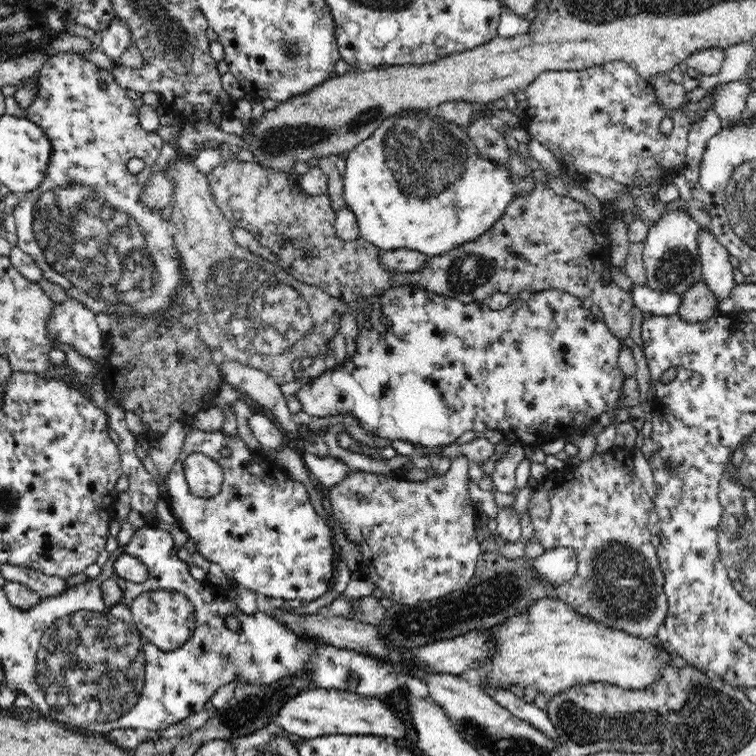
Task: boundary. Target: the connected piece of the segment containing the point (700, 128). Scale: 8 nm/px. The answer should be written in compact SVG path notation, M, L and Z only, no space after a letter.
M715 107L713 110L708 110L704 118L691 124L687 138L686 156L680 171L685 174L688 184L692 188L699 181L699 166L706 143L712 136L720 132L722 124L723 122L715 112Z

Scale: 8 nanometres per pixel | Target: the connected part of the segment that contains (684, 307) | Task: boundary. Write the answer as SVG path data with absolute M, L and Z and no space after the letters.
M703 280L688 287L681 297L682 302L680 302L678 315L684 321L702 322L718 312L714 293Z

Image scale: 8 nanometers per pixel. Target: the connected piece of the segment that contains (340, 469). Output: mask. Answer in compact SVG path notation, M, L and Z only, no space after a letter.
M306 452L302 458L308 471L314 474L322 485L329 488L340 484L352 472L344 462L332 456L319 458L314 454Z

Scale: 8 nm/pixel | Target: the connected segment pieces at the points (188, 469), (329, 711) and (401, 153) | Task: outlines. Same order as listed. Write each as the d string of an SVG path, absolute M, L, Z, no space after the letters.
M190 454L184 462L184 471L192 495L213 498L221 492L224 474L220 464L209 456Z
M322 687L304 690L294 698L288 698L288 702L284 702L284 706L280 706L278 714L272 718L271 724L303 739L330 735L370 735L395 742L408 734L406 724L379 698Z
M415 109L410 111L400 112L394 114L389 118L386 118L376 127L376 130L370 134L368 140L363 140L355 146L350 152L343 155L346 160L346 169L343 176L344 187L344 200L345 204L352 209L359 226L359 236L364 237L364 240L372 243L378 249L384 251L392 251L399 249L416 250L425 256L436 257L442 254L448 253L463 246L464 243L473 242L476 238L480 238L494 222L498 222L502 216L504 216L504 210L514 200L518 198L520 194L530 194L536 183L535 178L532 176L526 176L521 179L514 179L508 173L508 164L498 164L496 161L482 157L480 155L478 147L471 141L471 138L467 135L466 128L463 128L454 123L447 122L444 118L440 118L434 114L431 110Z

